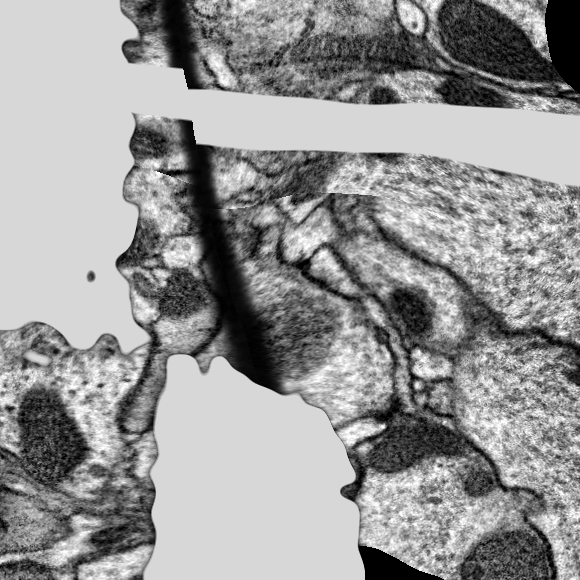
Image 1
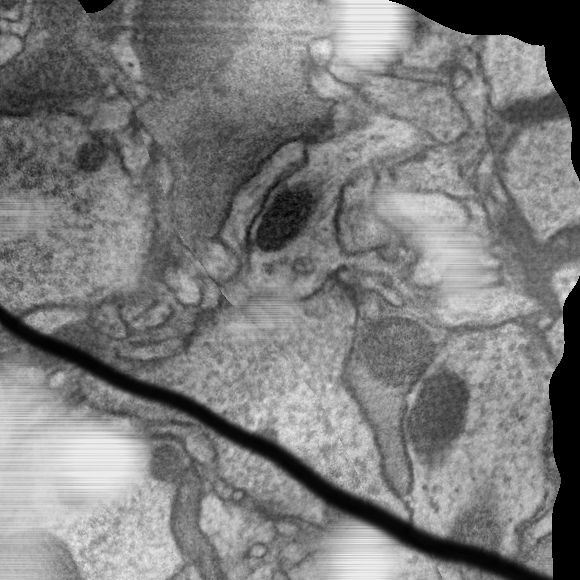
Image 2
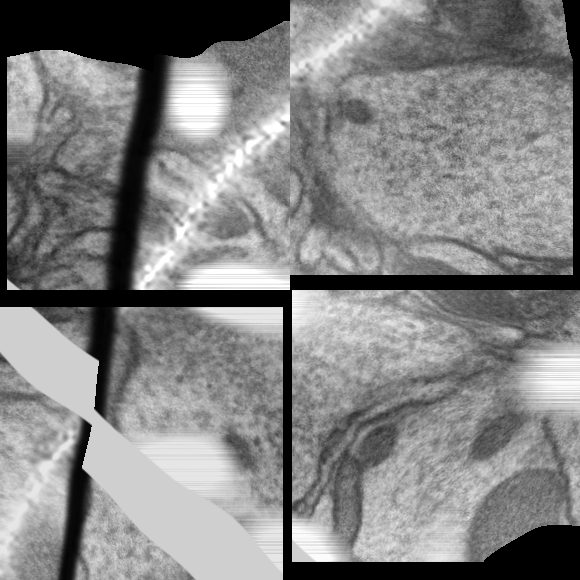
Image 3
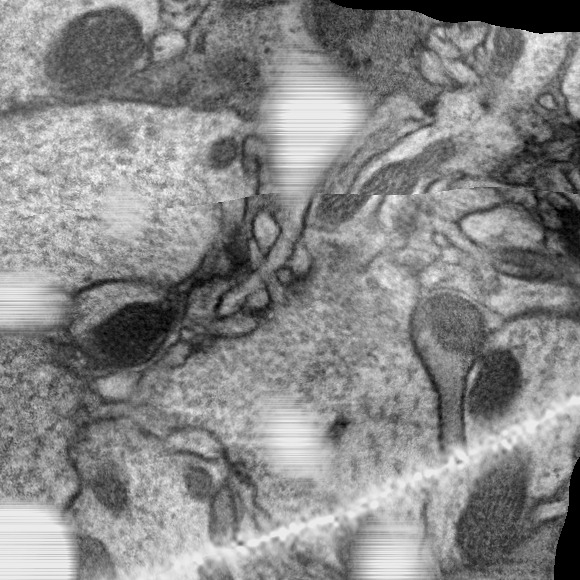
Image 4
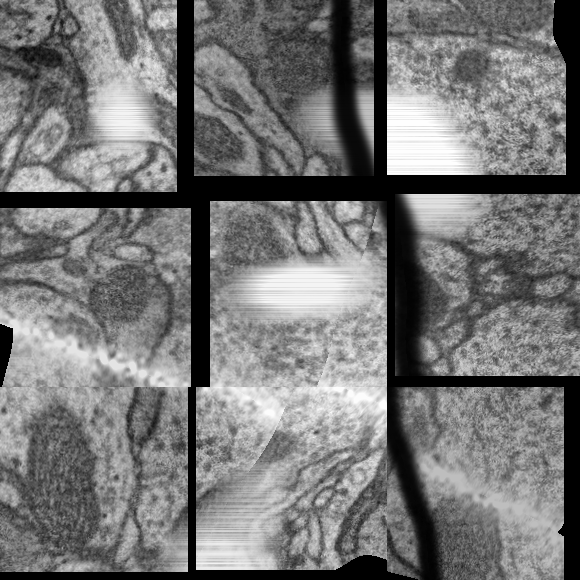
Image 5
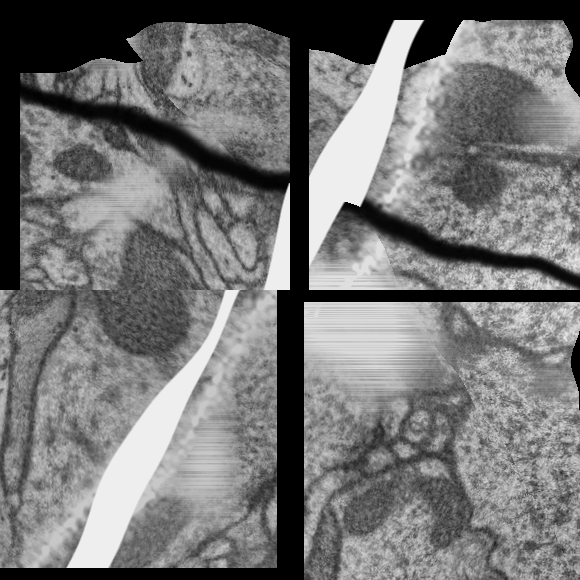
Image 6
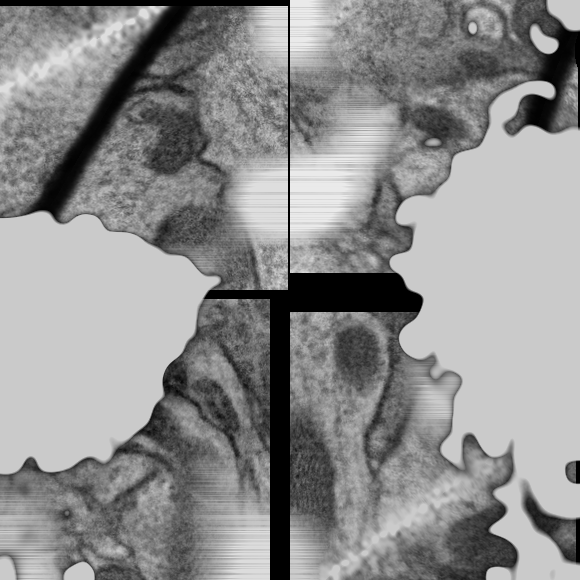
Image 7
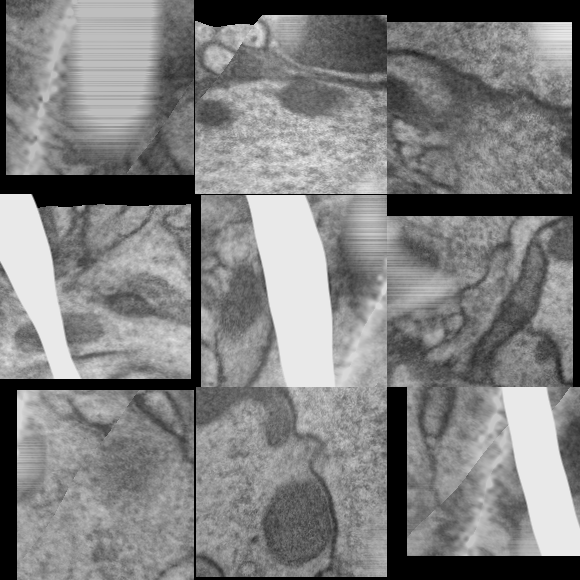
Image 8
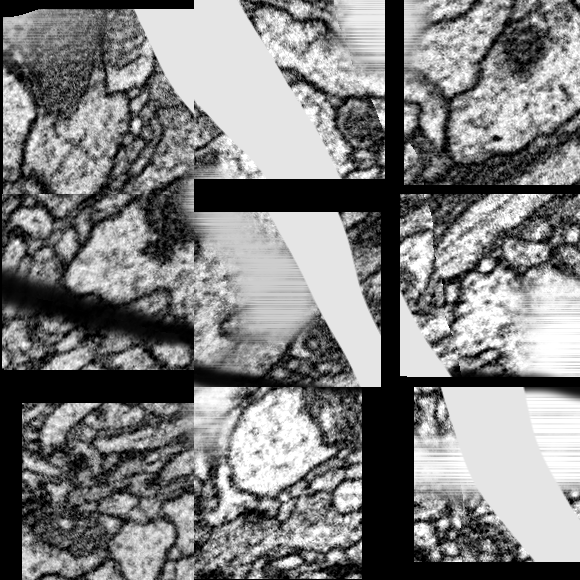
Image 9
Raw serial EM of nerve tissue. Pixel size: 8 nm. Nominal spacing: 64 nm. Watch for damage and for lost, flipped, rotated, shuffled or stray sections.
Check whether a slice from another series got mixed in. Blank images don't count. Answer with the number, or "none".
9

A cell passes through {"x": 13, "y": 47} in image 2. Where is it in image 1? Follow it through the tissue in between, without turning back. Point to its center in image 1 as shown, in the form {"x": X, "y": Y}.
{"x": 414, "y": 20}

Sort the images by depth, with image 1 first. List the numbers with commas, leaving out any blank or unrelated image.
1, 8, 6, 7, 5, 4, 3, 2

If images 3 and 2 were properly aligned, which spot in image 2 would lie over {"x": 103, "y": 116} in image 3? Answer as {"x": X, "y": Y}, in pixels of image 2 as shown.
{"x": 428, "y": 88}

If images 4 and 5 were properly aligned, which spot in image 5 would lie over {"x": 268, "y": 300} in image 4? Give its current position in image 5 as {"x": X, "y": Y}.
{"x": 374, "y": 248}

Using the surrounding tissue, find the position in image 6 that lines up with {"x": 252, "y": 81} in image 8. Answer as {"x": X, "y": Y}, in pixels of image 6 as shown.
{"x": 419, "y": 172}

